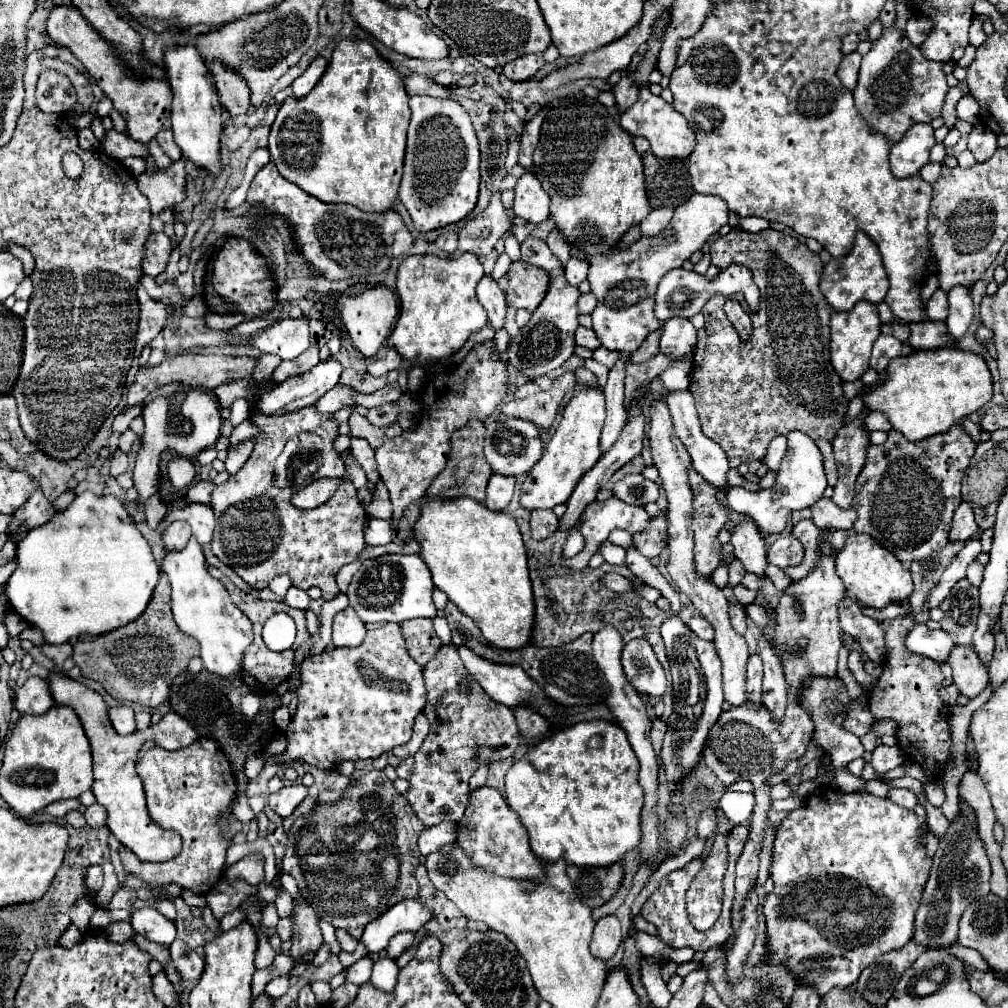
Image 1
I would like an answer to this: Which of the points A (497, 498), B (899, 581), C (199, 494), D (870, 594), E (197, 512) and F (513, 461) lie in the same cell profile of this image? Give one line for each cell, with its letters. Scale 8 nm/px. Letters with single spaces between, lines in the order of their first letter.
A
B D
C
E
F

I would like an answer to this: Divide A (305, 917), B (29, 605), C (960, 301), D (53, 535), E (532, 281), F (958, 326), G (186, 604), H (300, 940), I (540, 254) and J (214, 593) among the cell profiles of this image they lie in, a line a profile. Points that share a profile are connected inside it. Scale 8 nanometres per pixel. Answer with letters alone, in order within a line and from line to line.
A H
B D
C F
E
G J
I

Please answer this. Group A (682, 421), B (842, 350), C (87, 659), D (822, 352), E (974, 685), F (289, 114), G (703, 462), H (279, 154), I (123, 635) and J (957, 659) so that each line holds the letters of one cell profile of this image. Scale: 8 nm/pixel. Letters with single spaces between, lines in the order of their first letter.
A G
B
C I
D
E J
F H

